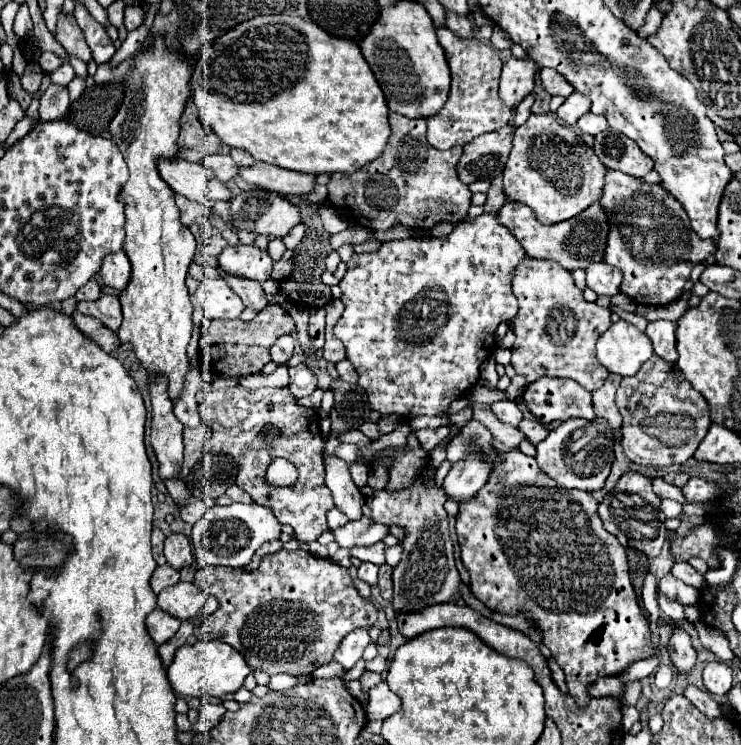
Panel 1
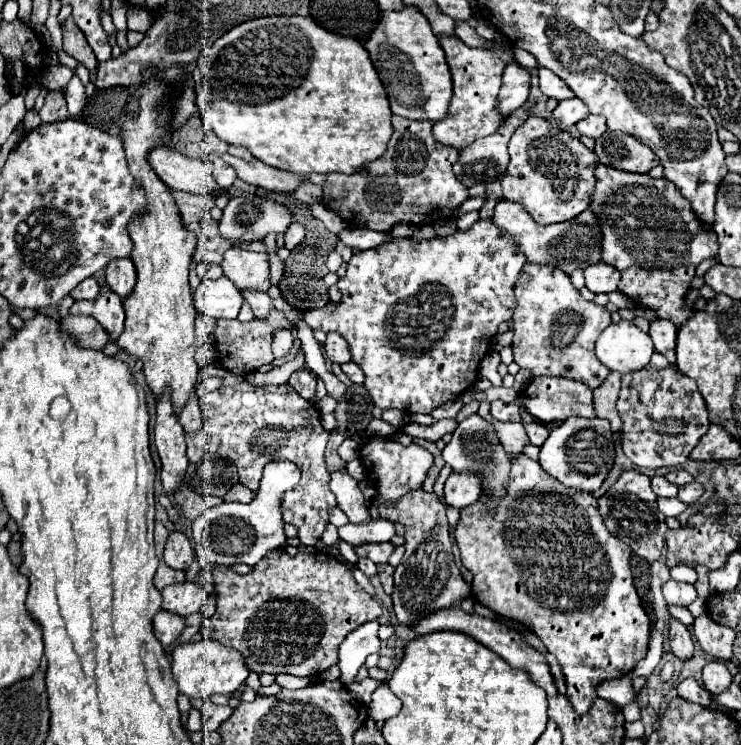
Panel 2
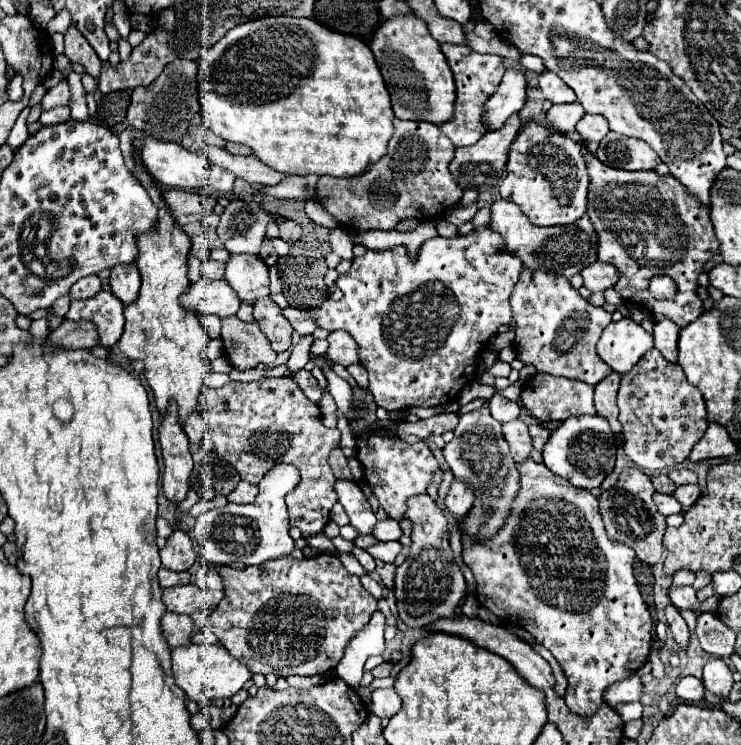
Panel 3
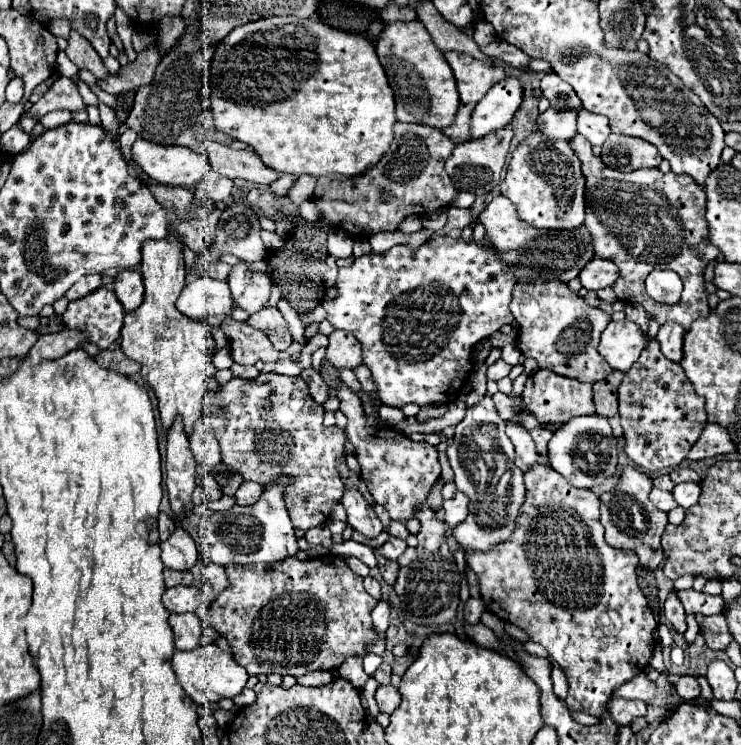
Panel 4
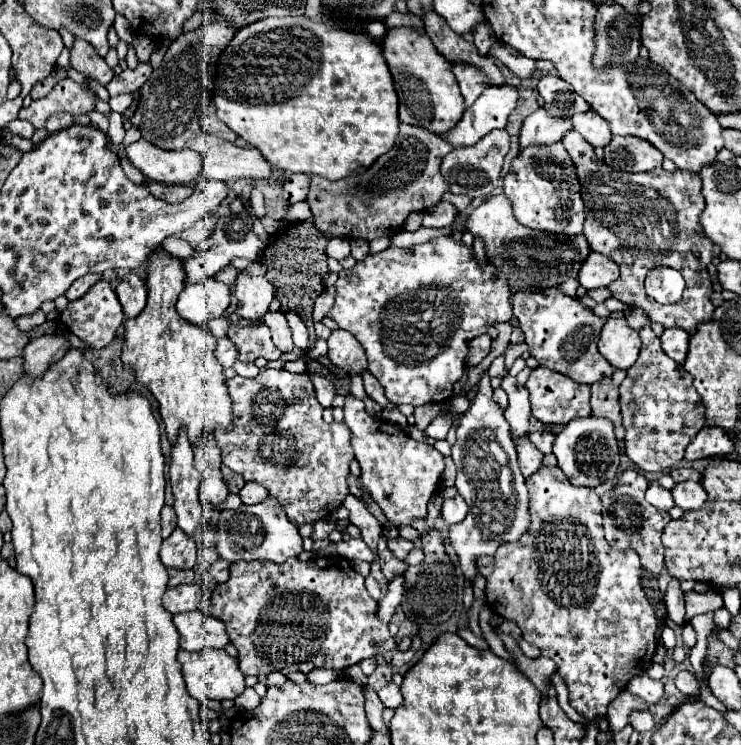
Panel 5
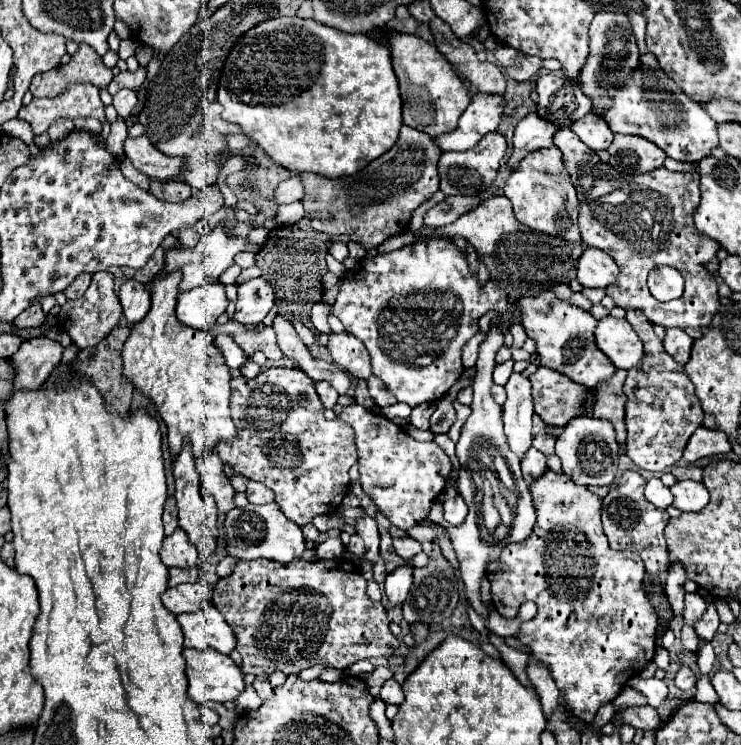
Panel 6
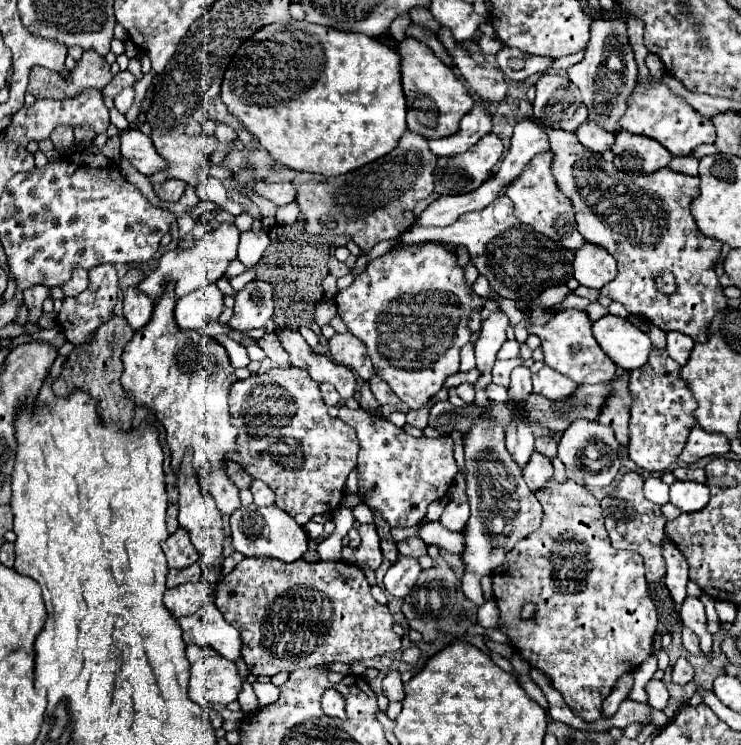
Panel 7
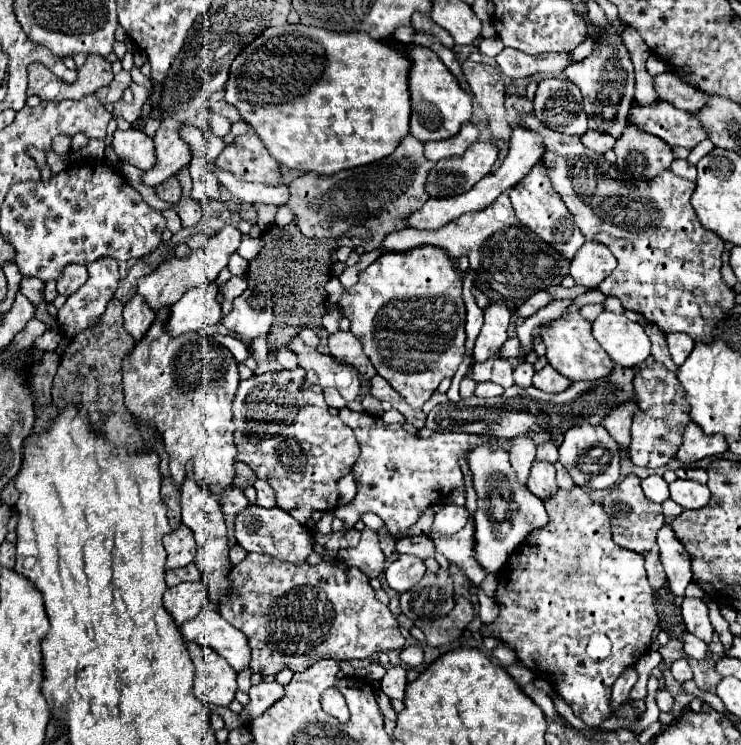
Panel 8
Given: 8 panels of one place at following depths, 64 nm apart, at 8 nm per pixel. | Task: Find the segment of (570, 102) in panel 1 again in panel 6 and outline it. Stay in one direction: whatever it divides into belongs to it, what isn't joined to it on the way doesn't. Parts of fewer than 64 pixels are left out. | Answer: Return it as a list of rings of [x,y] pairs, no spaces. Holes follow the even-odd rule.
[[[536,112],[522,118],[514,132],[514,146],[512,146],[512,156],[508,158],[508,170],[512,172],[518,166],[518,162],[522,162],[522,158],[526,158],[526,154],[550,146],[556,132],[558,132],[558,128],[554,124],[542,120]]]

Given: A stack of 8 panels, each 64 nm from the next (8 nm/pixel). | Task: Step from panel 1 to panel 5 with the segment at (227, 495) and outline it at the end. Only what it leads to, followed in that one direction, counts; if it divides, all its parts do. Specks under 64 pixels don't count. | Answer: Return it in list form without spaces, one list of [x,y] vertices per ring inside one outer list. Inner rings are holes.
[[[246,482],[246,486],[240,490],[240,496],[242,496],[242,502],[244,504],[258,504],[258,502],[264,502],[268,498],[268,490],[256,482]]]

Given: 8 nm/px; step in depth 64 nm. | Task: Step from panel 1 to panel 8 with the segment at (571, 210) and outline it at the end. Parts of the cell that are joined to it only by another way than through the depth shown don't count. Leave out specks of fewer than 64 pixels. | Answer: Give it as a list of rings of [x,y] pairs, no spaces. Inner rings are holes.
[[[536,164],[530,170],[530,174],[514,186],[514,190],[510,192],[510,200],[514,206],[516,218],[522,224],[526,224],[534,234],[538,234],[538,238],[542,238],[544,242],[550,242],[550,246],[554,246],[558,252],[562,252],[564,258],[572,260],[574,254],[578,252],[578,248],[586,242],[584,234],[576,228],[570,210],[566,208],[566,204],[562,202],[558,192],[550,186],[550,180],[548,180],[542,164]]]

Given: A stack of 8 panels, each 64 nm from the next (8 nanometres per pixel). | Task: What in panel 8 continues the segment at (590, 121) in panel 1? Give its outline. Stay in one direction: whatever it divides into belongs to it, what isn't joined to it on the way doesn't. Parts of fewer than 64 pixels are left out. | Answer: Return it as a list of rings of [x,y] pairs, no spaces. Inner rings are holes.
[[[588,130],[582,138],[582,144],[598,154],[606,154],[608,150],[614,148],[614,138],[610,134],[604,134],[604,132],[596,132],[596,130]]]

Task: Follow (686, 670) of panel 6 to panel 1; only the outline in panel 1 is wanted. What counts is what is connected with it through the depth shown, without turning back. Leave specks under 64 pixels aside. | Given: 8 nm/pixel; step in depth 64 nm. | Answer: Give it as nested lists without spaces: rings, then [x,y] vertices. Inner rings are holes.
[[[688,684],[688,686],[684,688],[684,696],[686,696],[702,714],[706,714],[708,718],[722,716],[722,710],[720,710],[718,702],[716,702],[708,692],[698,690],[694,684]]]

